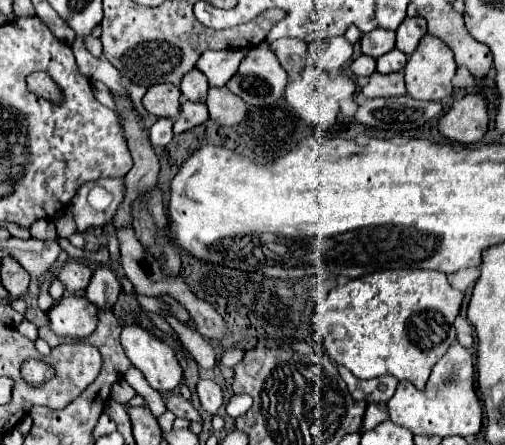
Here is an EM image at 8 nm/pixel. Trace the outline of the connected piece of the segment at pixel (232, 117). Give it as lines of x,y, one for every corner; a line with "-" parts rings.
210,87
206,105
210,119
218,125
238,125
246,117
246,103
232,95
226,87

